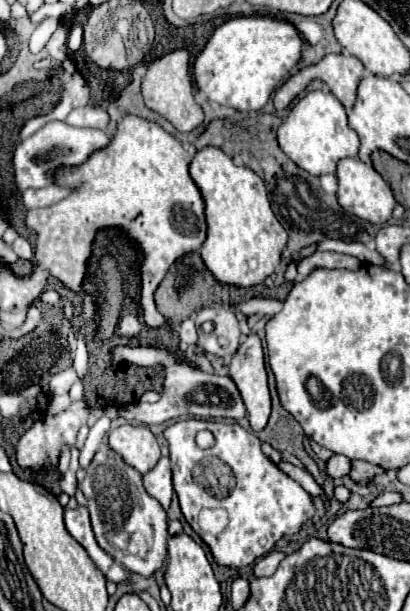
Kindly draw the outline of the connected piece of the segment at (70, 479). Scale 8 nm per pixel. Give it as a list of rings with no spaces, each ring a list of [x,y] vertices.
[[[72,446],[72,462],[70,462],[70,470],[68,470],[66,476],[60,478],[60,488],[62,488],[62,492],[66,492],[68,496],[76,496],[76,490],[78,490],[76,470],[78,470],[78,448]]]

